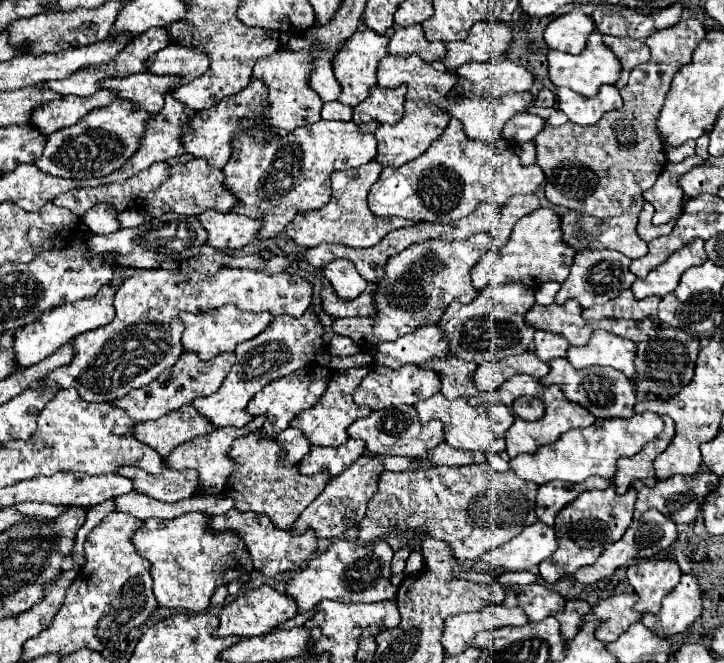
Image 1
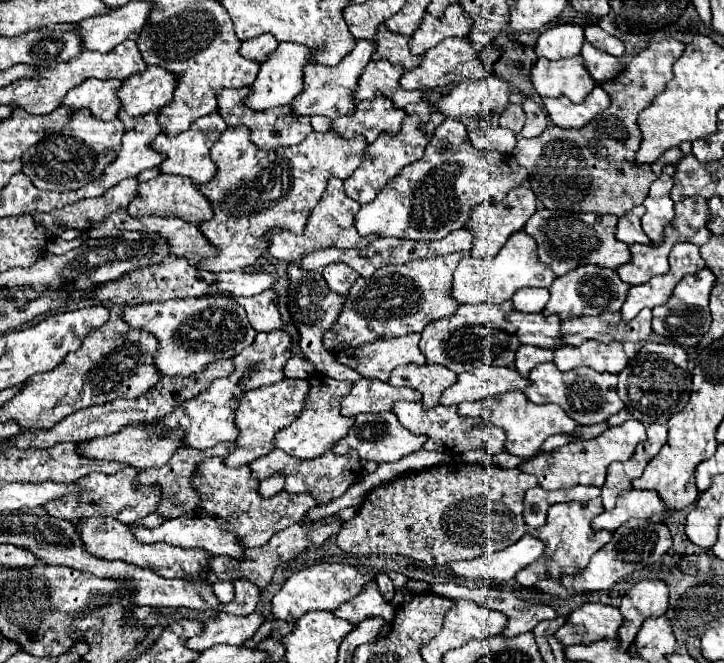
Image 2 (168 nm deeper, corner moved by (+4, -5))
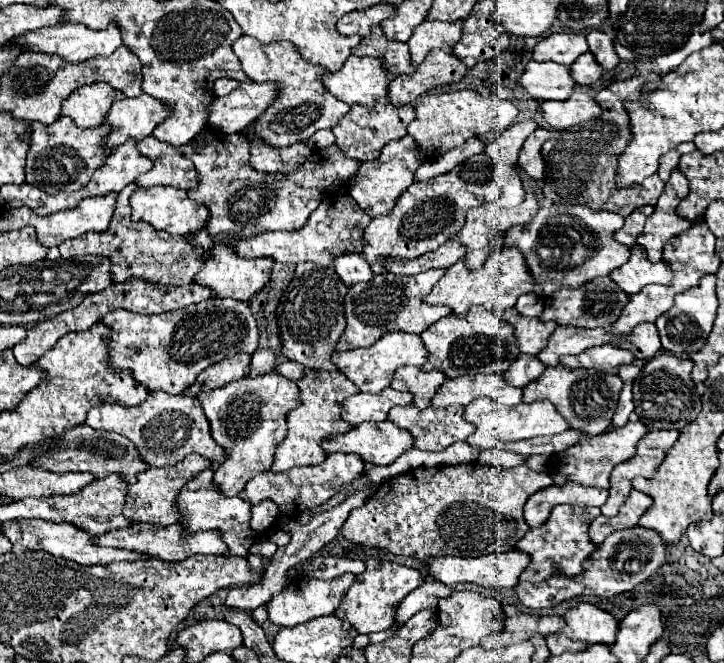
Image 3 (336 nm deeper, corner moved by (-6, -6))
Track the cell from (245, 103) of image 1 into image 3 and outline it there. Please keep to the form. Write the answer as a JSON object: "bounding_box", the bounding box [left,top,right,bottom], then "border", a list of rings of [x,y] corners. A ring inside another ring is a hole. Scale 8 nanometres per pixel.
{"bounding_box":[138,136,198,190],"border":[[[146,136],[146,140],[138,142],[138,152],[152,160],[152,168],[138,176],[138,188],[152,188],[152,186],[174,186],[180,190],[192,190],[198,184],[198,172],[184,158],[178,148],[156,140],[154,136]]]}

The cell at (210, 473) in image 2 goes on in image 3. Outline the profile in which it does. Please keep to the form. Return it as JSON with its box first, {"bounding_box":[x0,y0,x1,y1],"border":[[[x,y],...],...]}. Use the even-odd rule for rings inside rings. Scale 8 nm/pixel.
{"bounding_box":[176,468,264,556],"border":[[[210,468],[202,470],[192,480],[188,480],[176,498],[176,510],[182,514],[182,518],[180,518],[180,524],[184,528],[182,536],[190,536],[190,534],[202,532],[202,530],[218,530],[224,544],[228,546],[230,556],[246,556],[248,548],[256,540],[264,538],[262,534],[258,534],[250,528],[250,508],[252,506],[248,502],[244,502],[242,498],[222,496],[222,492],[212,482]]]}

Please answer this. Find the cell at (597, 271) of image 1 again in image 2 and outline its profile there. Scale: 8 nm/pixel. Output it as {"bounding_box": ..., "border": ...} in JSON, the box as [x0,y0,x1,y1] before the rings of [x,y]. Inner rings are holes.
{"bounding_box":[542,265,630,319],"border":[[[594,265],[576,267],[568,271],[568,275],[562,275],[552,283],[552,287],[548,289],[550,301],[546,309],[542,311],[542,315],[556,313],[560,315],[560,319],[570,319],[570,317],[580,317],[580,315],[600,315],[604,311],[620,311],[628,289],[630,289],[628,283],[624,283],[616,275],[616,269],[594,267]]]}

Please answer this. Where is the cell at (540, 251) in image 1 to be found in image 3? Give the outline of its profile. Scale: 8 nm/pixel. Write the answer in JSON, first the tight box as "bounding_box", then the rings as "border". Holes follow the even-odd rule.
{"bounding_box":[424,248,534,316],"border":[[[498,248],[488,256],[484,266],[478,270],[466,270],[464,260],[450,266],[446,274],[440,278],[440,282],[430,290],[430,294],[424,296],[424,300],[430,306],[448,306],[454,316],[462,316],[470,306],[484,306],[492,312],[504,312],[516,304],[520,294],[528,294],[532,286],[534,280],[526,270],[524,256],[516,248]]]}

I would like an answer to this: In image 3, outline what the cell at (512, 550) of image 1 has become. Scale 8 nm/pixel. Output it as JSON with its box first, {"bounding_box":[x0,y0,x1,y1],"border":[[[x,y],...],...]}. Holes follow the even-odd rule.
{"bounding_box":[424,552,530,588],"border":[[[506,552],[506,554],[488,554],[488,556],[478,556],[478,558],[458,558],[458,556],[438,556],[430,558],[424,562],[426,572],[440,580],[446,586],[460,584],[460,582],[472,582],[484,588],[514,588],[518,584],[518,576],[522,570],[528,566],[530,556],[522,552]]]}

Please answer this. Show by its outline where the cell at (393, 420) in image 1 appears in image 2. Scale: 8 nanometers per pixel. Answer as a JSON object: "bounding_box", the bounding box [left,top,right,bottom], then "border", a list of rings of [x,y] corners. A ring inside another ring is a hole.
{"bounding_box":[332,413,428,463],"border":[[[362,413],[356,417],[348,435],[340,443],[336,443],[332,451],[340,453],[340,445],[346,443],[350,449],[358,451],[360,459],[372,459],[376,463],[388,463],[388,461],[400,461],[404,455],[420,451],[424,447],[424,439],[428,439],[428,437],[426,435],[414,435],[406,427],[402,427],[394,413],[380,413],[380,415]]]}

